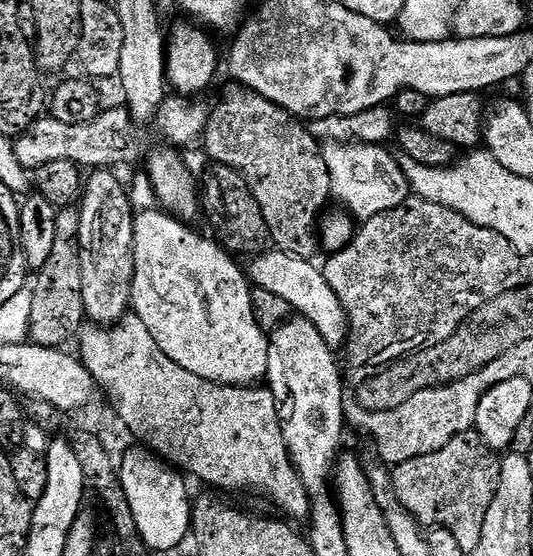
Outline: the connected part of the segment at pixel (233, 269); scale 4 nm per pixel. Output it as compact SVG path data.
M159 208L152 210L140 211L134 220L134 278L133 278L133 297L131 303L132 313L139 316L139 320L143 320L143 324L147 324L147 332L151 332L151 340L155 340L155 344L159 344L159 348L163 348L163 352L171 360L175 360L175 364L179 364L179 368L187 368L187 372L195 372L195 376L199 376L203 380L211 380L218 382L220 386L252 386L260 383L267 375L267 356L269 355L269 335L265 334L260 328L253 315L251 308L251 296L253 290L251 283L247 277L246 271L236 266L234 255L230 254L224 246L218 244L212 237L204 238L201 234L196 234L191 230L190 225L184 224L182 221L174 218L172 214L164 212Z

